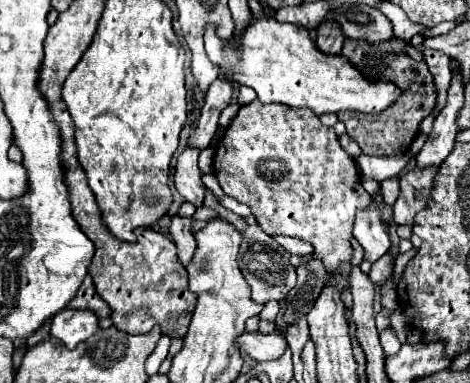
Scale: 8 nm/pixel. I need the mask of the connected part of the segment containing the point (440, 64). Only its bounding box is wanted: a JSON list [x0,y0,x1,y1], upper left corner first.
[410,35,452,117]

